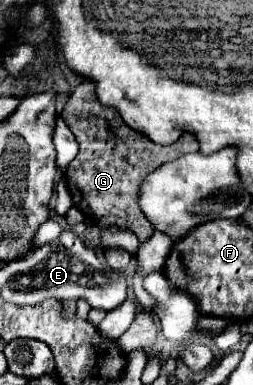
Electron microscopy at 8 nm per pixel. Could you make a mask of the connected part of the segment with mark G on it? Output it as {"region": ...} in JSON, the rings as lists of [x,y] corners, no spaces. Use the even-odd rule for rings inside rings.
{"region":[[[83,80],[75,90],[77,94],[69,98],[69,130],[79,142],[79,154],[67,166],[69,176],[65,176],[73,204],[85,212],[83,216],[93,224],[117,224],[129,228],[135,232],[139,242],[143,242],[153,234],[153,224],[137,206],[139,186],[161,164],[171,162],[187,152],[199,152],[199,142],[195,134],[183,132],[183,136],[171,146],[155,144],[145,134],[129,128],[117,108],[107,108],[99,102],[95,82]]]}

